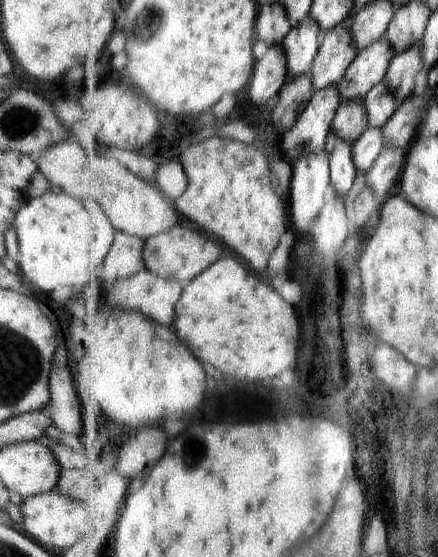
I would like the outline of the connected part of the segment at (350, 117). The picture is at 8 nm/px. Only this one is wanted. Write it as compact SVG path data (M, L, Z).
M362 98L343 102L334 120L334 134L338 134L342 140L350 144L357 143L371 126L368 122L367 105L364 102Z

